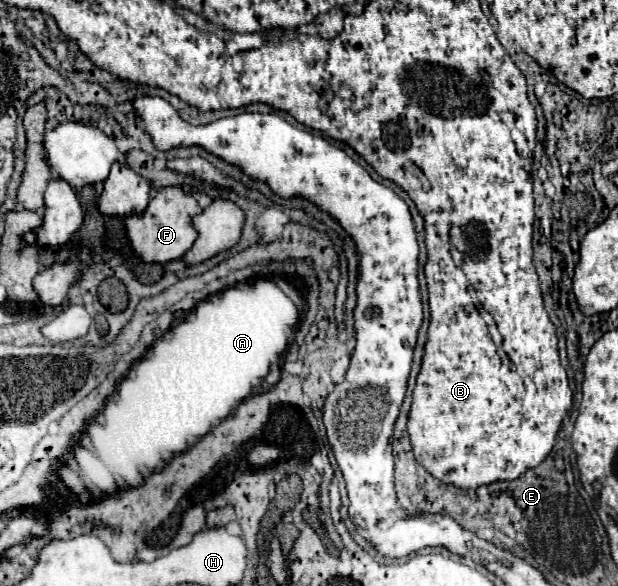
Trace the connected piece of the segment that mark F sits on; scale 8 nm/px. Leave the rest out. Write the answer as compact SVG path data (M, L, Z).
M164 187L156 193L156 197L150 199L144 213L134 213L126 217L126 229L128 239L132 243L132 249L146 261L146 263L168 263L174 259L180 259L196 241L196 229L192 225L192 217L200 211L198 201L190 191L184 191L182 187Z

